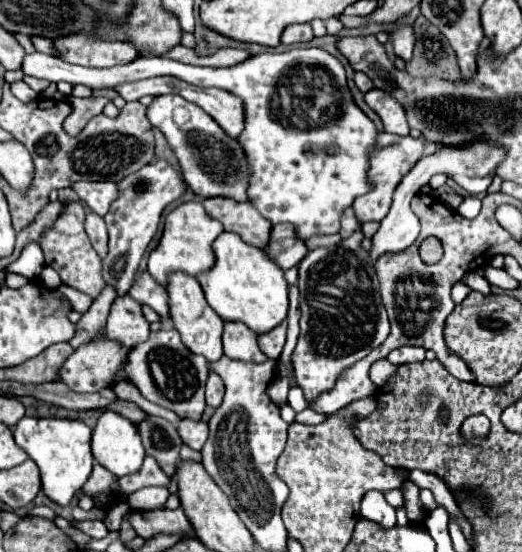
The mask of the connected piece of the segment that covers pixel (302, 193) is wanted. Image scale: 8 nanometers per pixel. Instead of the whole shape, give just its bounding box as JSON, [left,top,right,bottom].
[22,49,376,239]

